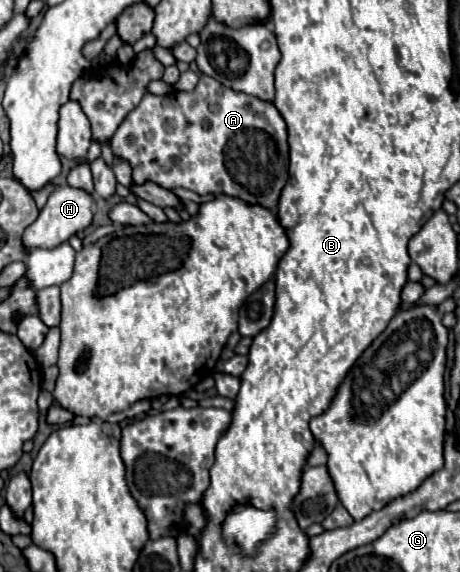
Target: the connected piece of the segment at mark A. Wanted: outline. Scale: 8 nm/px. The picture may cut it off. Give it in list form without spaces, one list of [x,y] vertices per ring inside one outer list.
[[[201,75],[199,85],[191,93],[171,91],[161,97],[147,93],[111,137],[111,151],[117,159],[125,159],[131,165],[133,183],[153,181],[165,189],[181,187],[199,195],[229,195],[269,211],[277,209],[279,195],[289,179],[287,125],[275,105],[237,93],[207,75]]]

